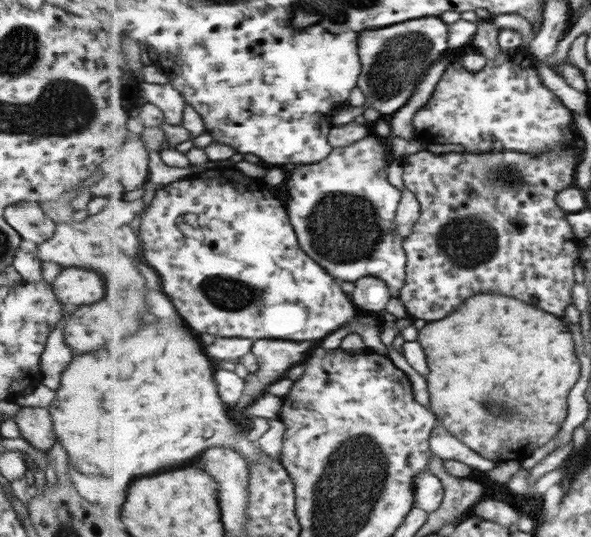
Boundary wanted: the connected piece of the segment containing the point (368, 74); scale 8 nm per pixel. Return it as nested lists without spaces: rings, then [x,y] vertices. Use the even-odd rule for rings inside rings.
[[[431,16],[423,17],[421,21],[405,21],[401,25],[364,31],[360,36],[362,72],[357,84],[363,89],[364,104],[335,113],[331,117],[332,123],[335,126],[347,125],[369,107],[376,109],[381,116],[397,113],[411,99],[417,83],[422,81],[437,59],[443,57],[445,49],[449,49],[449,29],[450,25],[440,17]]]

